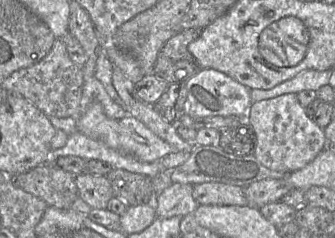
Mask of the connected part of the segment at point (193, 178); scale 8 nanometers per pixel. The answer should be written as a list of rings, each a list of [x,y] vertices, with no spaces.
[[[194,143],[189,158],[183,164],[163,169],[152,179],[152,183],[155,197],[157,197],[166,188],[175,183],[191,184],[194,186],[206,182],[218,182],[246,188],[256,181],[268,178],[286,179],[287,174],[265,167],[256,158],[255,154],[239,156],[224,151],[217,144],[198,145]]]

